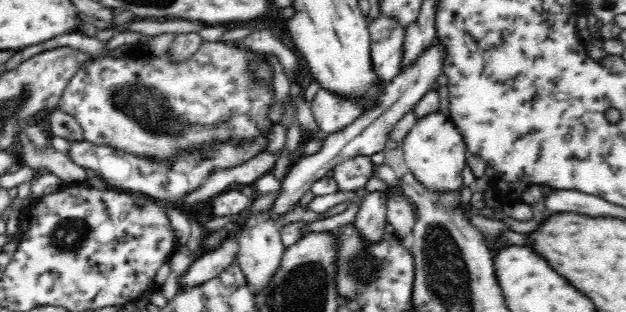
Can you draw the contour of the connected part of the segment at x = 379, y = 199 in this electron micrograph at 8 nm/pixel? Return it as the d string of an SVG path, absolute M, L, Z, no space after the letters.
M374 191L366 194L360 204L354 227L361 233L363 241L376 244L384 240L388 222L386 219L387 197L384 192Z

